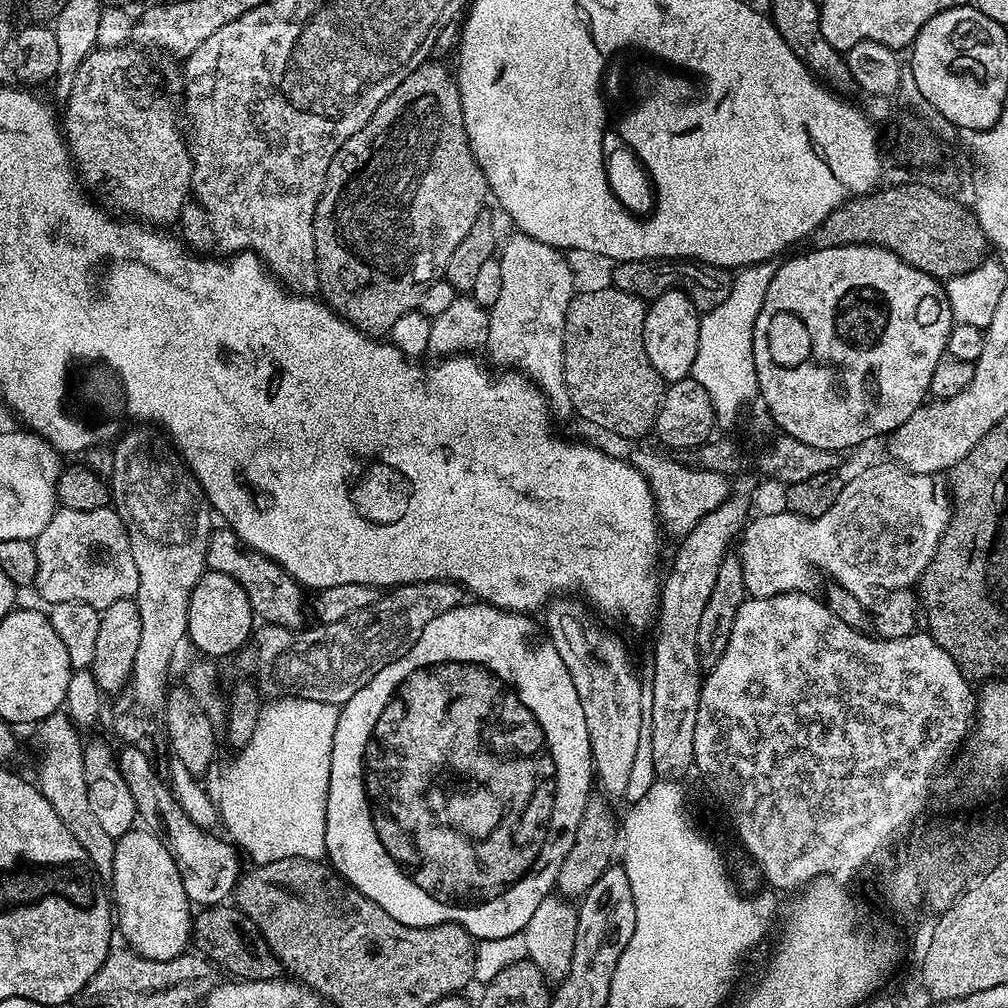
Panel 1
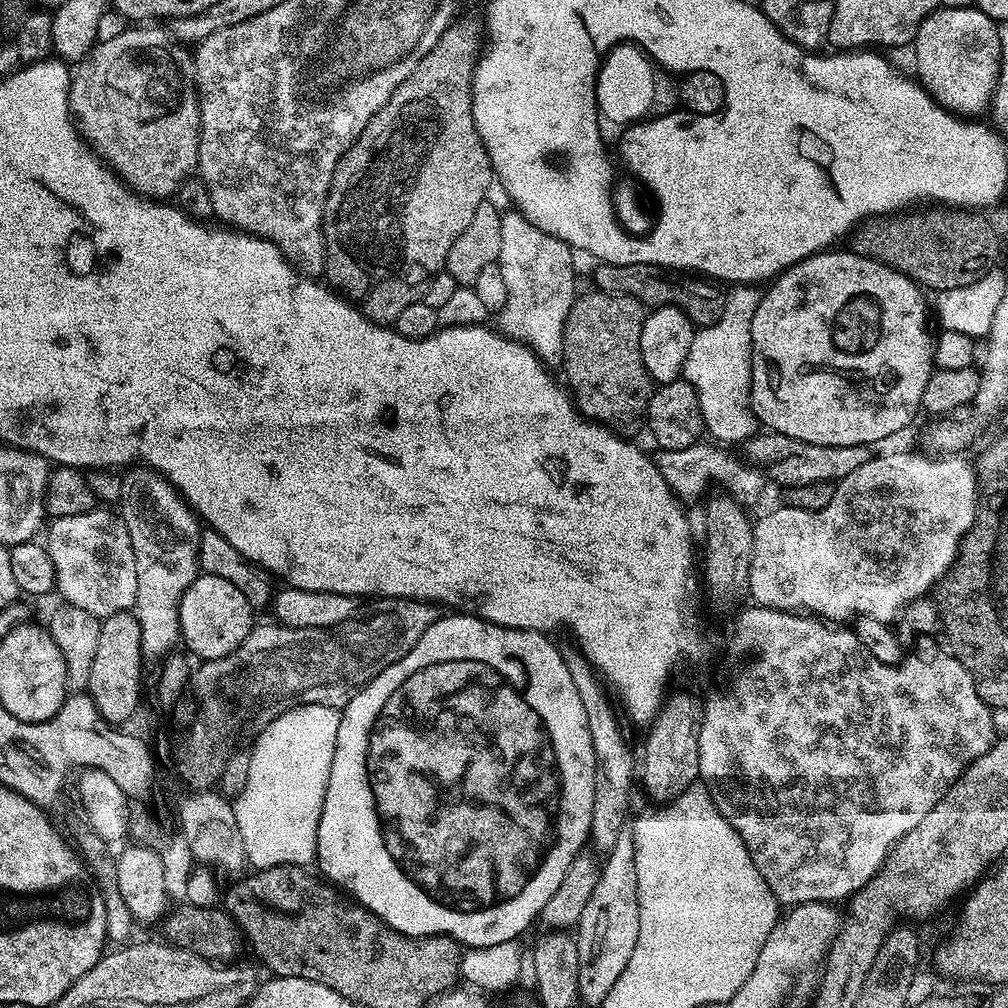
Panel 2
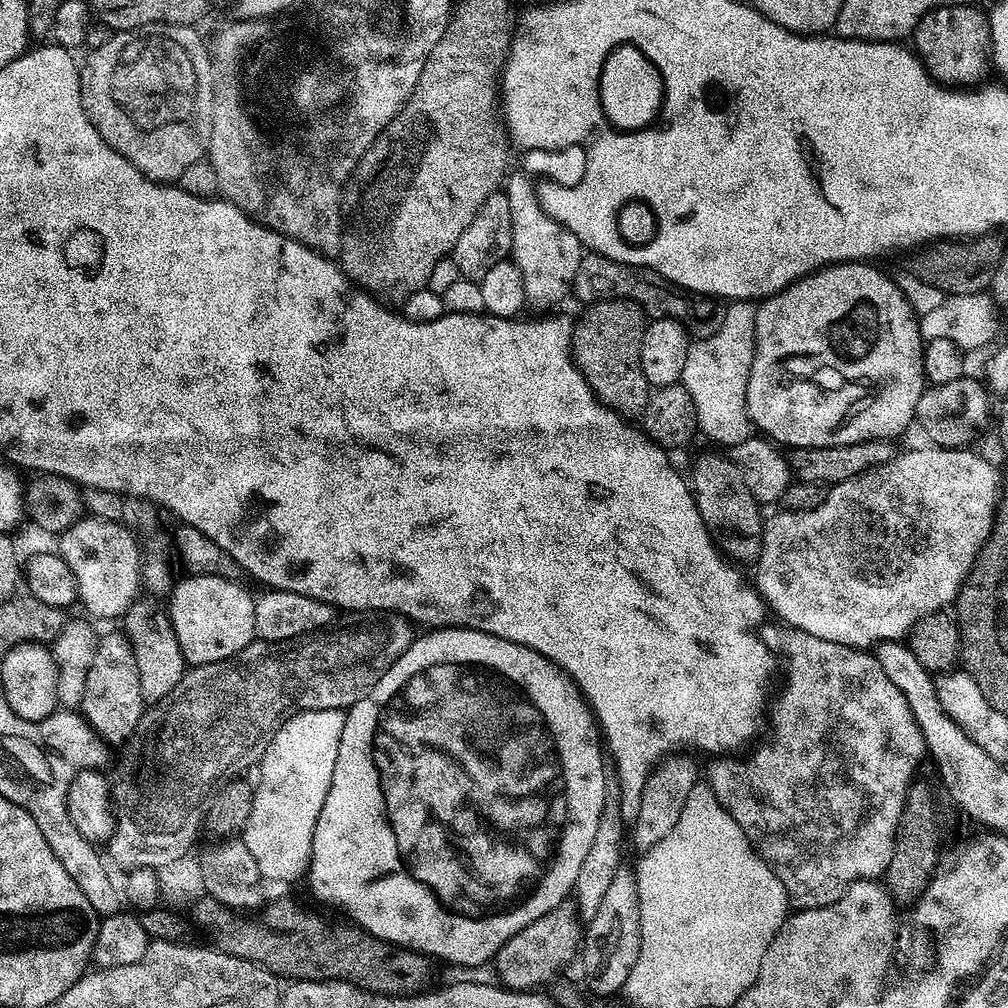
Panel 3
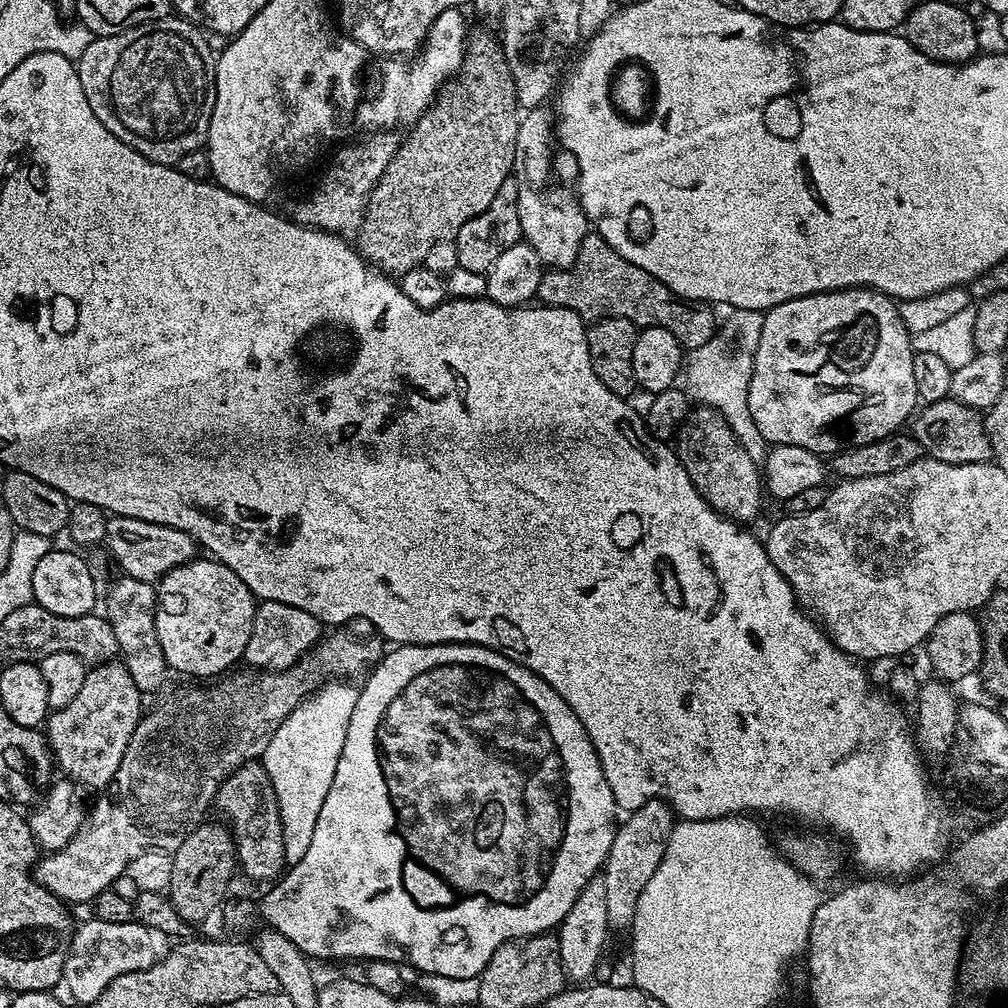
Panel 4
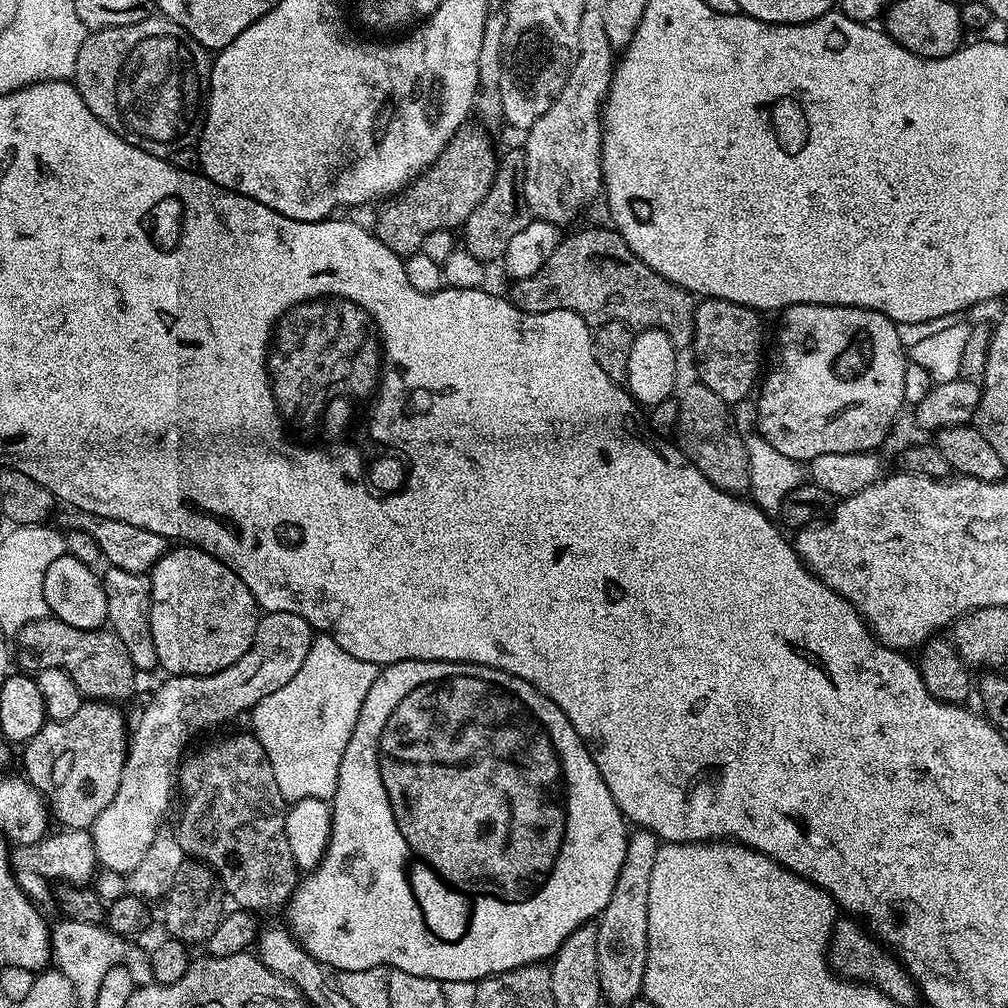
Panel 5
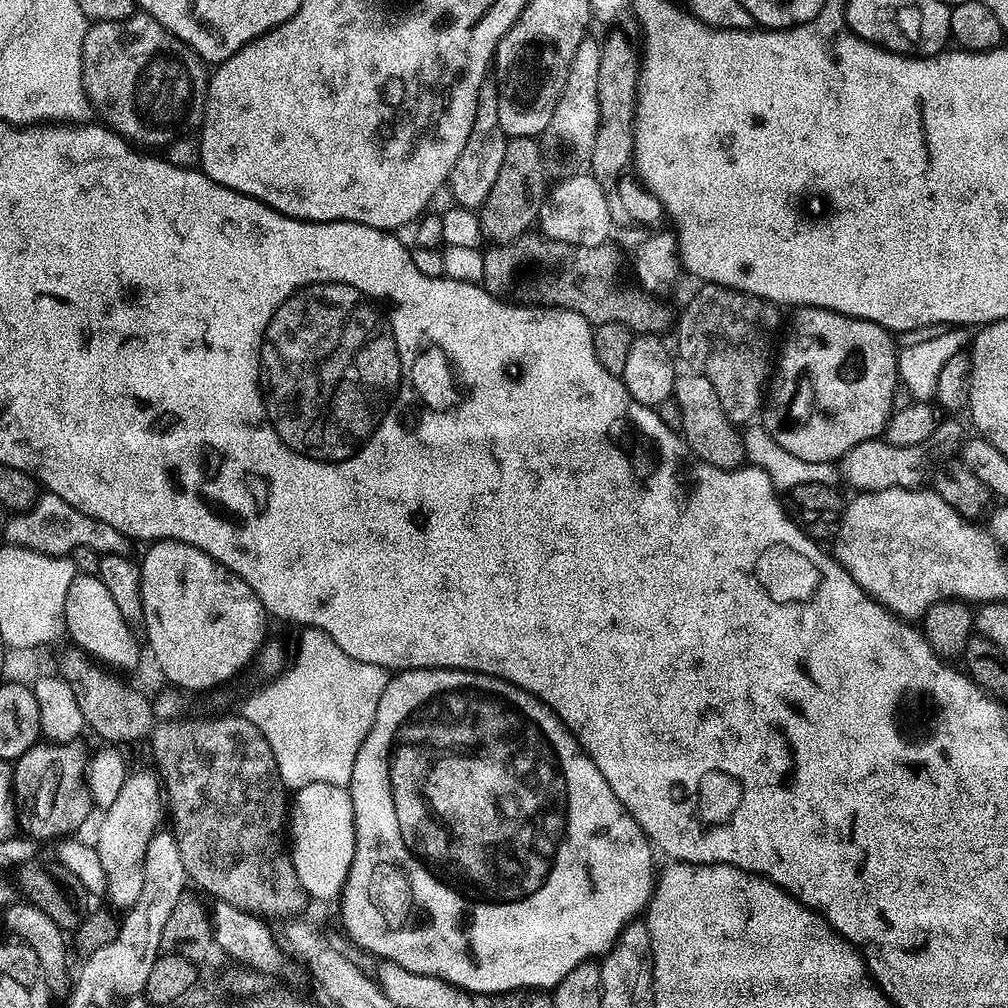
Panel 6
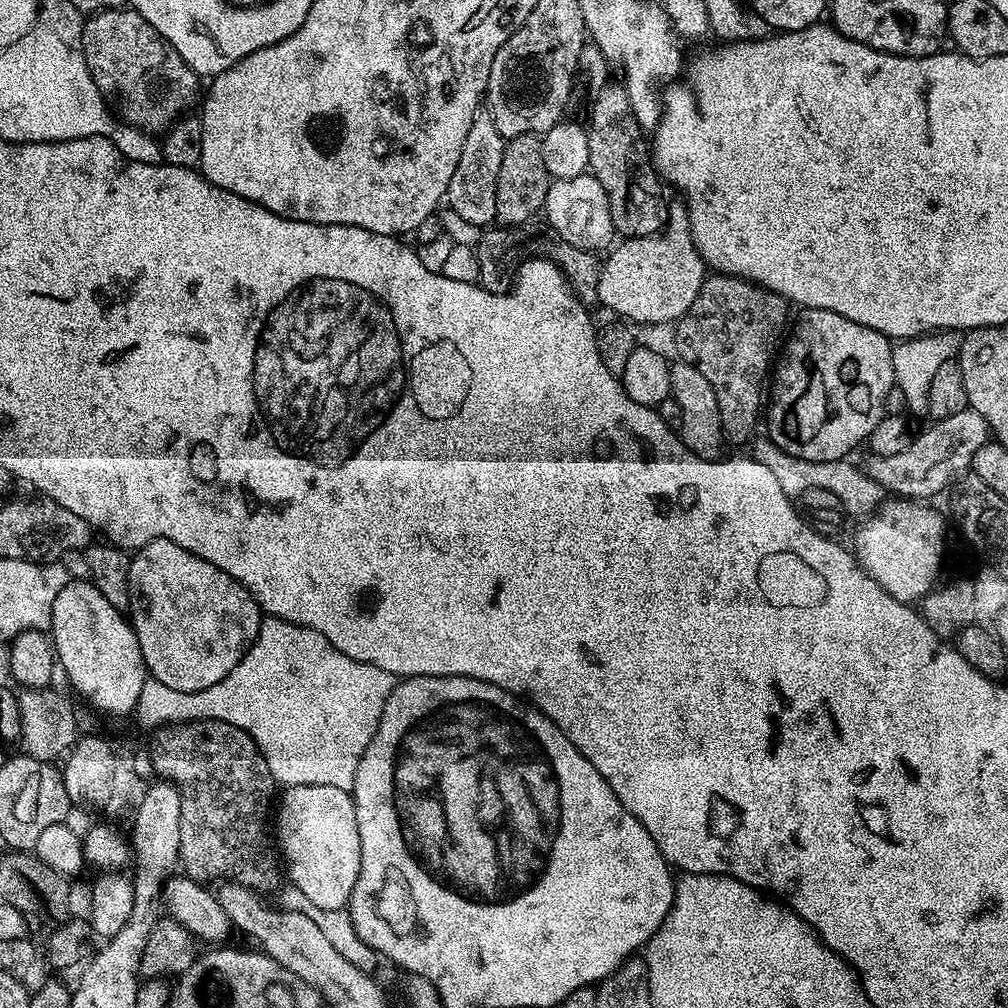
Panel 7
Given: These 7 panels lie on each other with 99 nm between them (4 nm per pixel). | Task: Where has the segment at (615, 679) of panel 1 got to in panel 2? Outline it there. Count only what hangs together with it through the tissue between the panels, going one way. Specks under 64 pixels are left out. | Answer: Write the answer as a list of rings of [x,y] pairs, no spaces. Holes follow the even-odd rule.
[[[572,658],[568,660],[568,669],[570,678],[574,678],[574,686],[578,686],[578,698],[582,698],[582,707],[586,709],[586,722],[590,726],[590,742],[594,742],[596,755],[596,789],[594,790],[594,814],[590,814],[590,844],[591,847],[596,847],[600,854],[607,854],[614,846],[614,842],[618,842],[618,834],[622,834],[622,826],[629,823],[628,803],[632,800],[632,776],[634,780],[638,764],[637,761],[636,764],[632,761],[632,752],[624,741],[624,732],[616,721],[616,714],[592,666],[583,658],[577,658],[577,660]]]

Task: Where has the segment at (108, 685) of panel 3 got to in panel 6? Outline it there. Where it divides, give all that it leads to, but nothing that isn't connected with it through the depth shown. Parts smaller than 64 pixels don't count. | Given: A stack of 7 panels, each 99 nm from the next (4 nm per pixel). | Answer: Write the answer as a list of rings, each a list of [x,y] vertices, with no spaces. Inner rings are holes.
[[[38,742],[15,761],[12,786],[18,805],[18,824],[29,837],[37,841],[52,840],[55,836],[68,838],[79,833],[76,831],[94,811],[86,779],[90,756],[84,753],[83,746],[78,743]]]

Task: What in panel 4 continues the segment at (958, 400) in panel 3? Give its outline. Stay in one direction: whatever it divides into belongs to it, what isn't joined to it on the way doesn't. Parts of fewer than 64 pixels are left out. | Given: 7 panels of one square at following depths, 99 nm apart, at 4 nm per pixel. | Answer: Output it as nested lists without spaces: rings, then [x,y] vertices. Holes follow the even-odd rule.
[[[947,398],[925,403],[915,413],[910,432],[933,460],[951,464],[987,464],[992,460],[992,447],[984,422],[985,417],[981,409],[971,408],[962,402]]]

